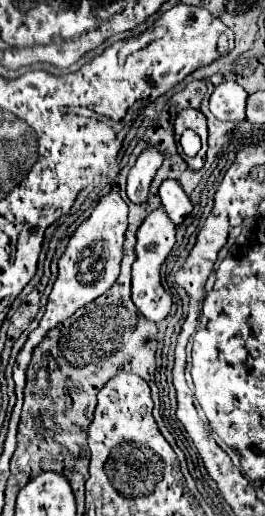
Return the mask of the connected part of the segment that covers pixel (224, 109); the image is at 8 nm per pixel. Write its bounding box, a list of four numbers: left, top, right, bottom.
[209,81,247,123]

